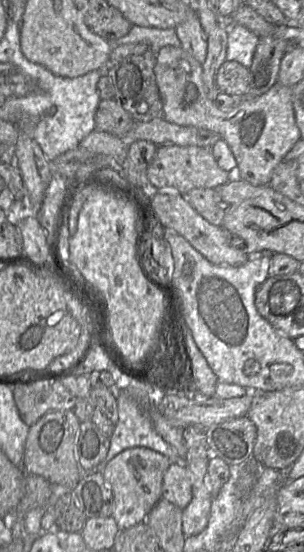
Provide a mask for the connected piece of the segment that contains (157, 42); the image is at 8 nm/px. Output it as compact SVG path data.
M132 26L130 32L115 41L107 41L110 45L110 56L112 50L119 45L144 42L149 49L158 53L158 51L166 46L181 47L181 42L176 34L175 29L159 29L153 27Z

